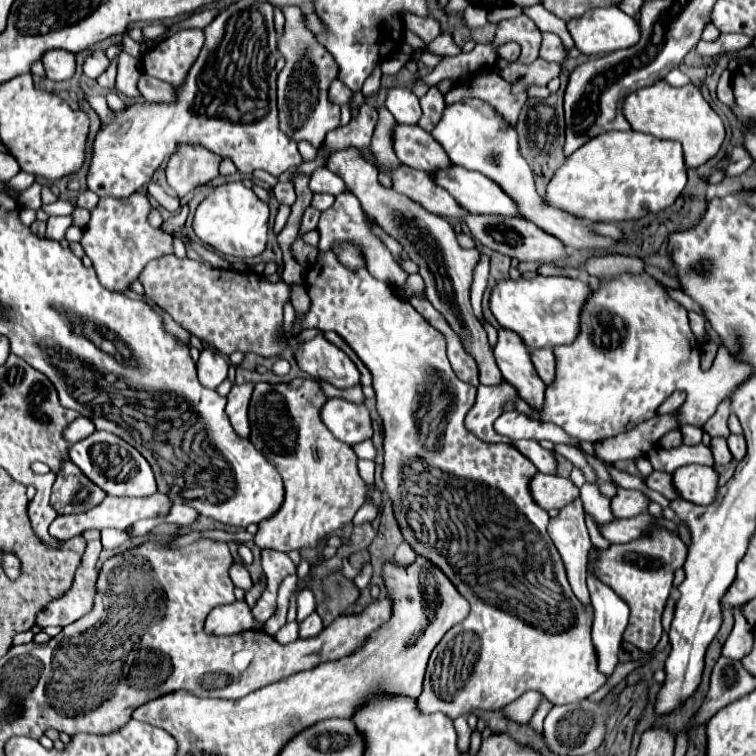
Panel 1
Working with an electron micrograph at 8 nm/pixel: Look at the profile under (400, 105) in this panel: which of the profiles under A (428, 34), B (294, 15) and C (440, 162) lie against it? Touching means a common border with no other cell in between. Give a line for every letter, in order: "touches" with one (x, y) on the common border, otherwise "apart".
A: apart
B: apart
C: touches (407, 124)

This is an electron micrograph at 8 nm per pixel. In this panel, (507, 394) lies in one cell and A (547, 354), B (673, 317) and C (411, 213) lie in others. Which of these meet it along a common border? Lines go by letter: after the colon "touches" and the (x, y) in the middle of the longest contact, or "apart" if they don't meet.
A: apart
B: touches (501, 433)
C: touches (491, 384)

